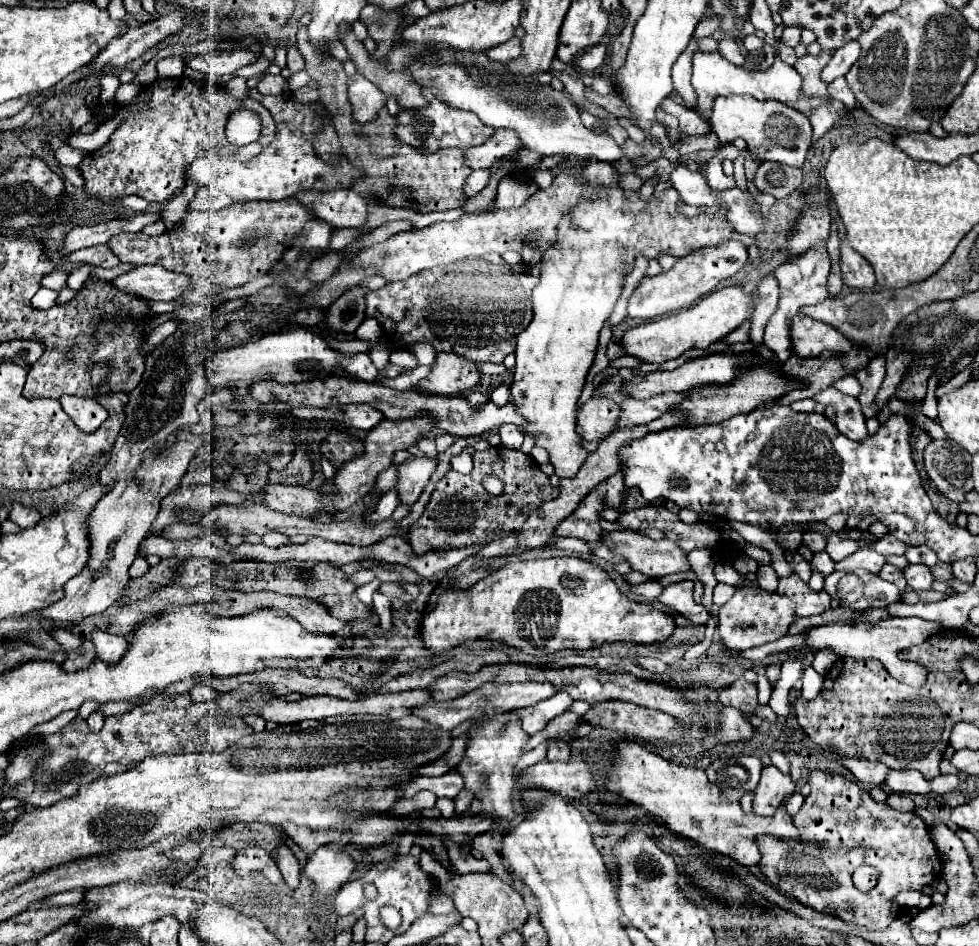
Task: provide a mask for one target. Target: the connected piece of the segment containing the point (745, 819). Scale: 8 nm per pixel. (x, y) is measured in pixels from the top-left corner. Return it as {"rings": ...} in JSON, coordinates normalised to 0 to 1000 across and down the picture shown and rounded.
{"rings":[[[633,785],[631,796],[633,811],[625,811],[621,815],[619,834],[637,840],[650,851],[656,851],[688,881],[703,885],[725,900],[742,904],[760,916],[774,914],[778,908],[772,889],[776,881],[787,881],[797,887],[811,887],[815,881],[801,853],[795,853],[787,864],[760,859],[758,851],[754,847],[740,845],[731,828],[725,828],[721,817],[713,811],[691,809],[652,785]]]}

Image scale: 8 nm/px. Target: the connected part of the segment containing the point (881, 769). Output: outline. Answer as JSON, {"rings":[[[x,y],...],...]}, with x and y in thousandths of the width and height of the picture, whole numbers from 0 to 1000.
{"rings":[[[860,802],[860,809],[870,815],[870,819],[889,830],[903,830],[905,819],[909,815],[907,809],[903,807],[891,807],[891,804],[872,804],[872,802]]]}

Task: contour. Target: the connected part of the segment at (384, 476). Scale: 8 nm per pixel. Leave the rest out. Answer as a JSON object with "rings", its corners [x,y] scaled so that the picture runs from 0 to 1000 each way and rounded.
{"rings":[[[398,492],[386,502],[386,508],[384,508],[384,515],[388,517],[386,521],[394,521],[404,513],[404,508],[407,508],[407,492]]]}

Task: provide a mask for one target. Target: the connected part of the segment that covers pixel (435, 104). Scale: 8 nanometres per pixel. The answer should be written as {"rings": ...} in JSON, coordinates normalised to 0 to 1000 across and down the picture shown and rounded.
{"rings":[[[431,92],[431,100],[433,100],[433,105],[437,105],[437,109],[433,113],[425,113],[425,115],[409,113],[409,117],[404,122],[407,132],[402,134],[404,147],[409,147],[411,151],[415,151],[423,158],[429,158],[429,160],[447,160],[447,158],[456,158],[456,155],[476,158],[482,153],[490,153],[490,151],[494,151],[494,147],[498,147],[498,143],[505,141],[505,136],[494,134],[494,130],[490,130],[490,126],[486,126],[486,122],[458,111],[445,98],[447,96],[443,96],[441,92]]]}

